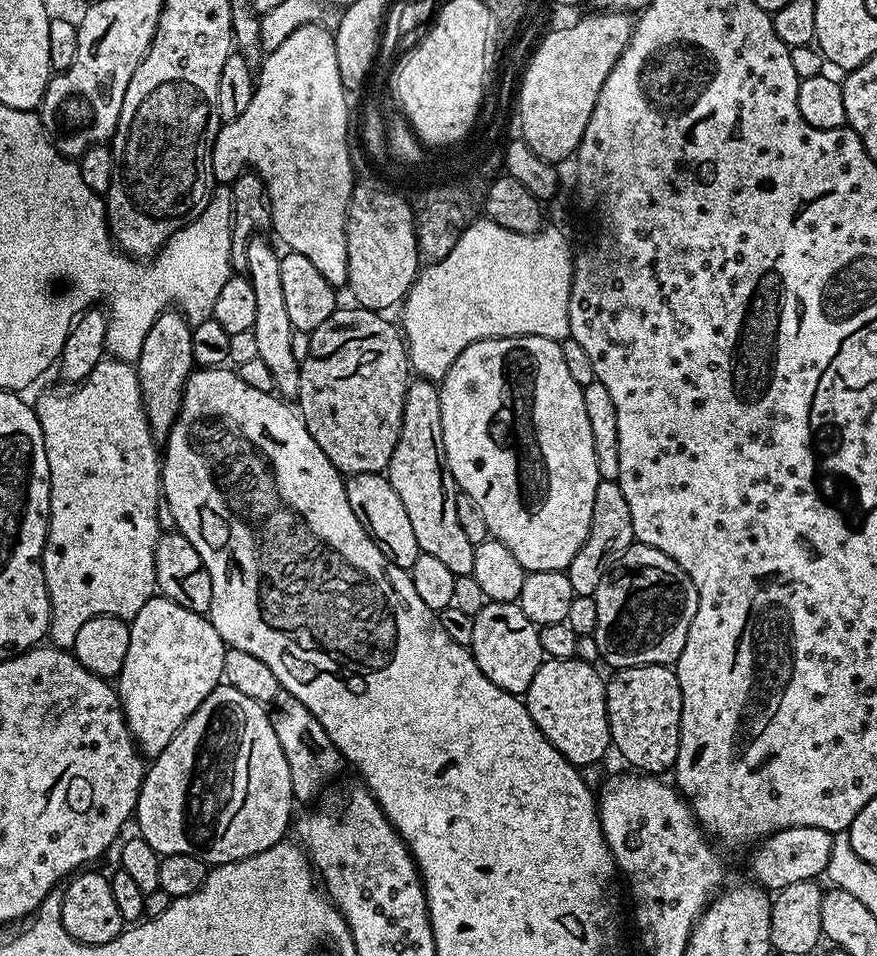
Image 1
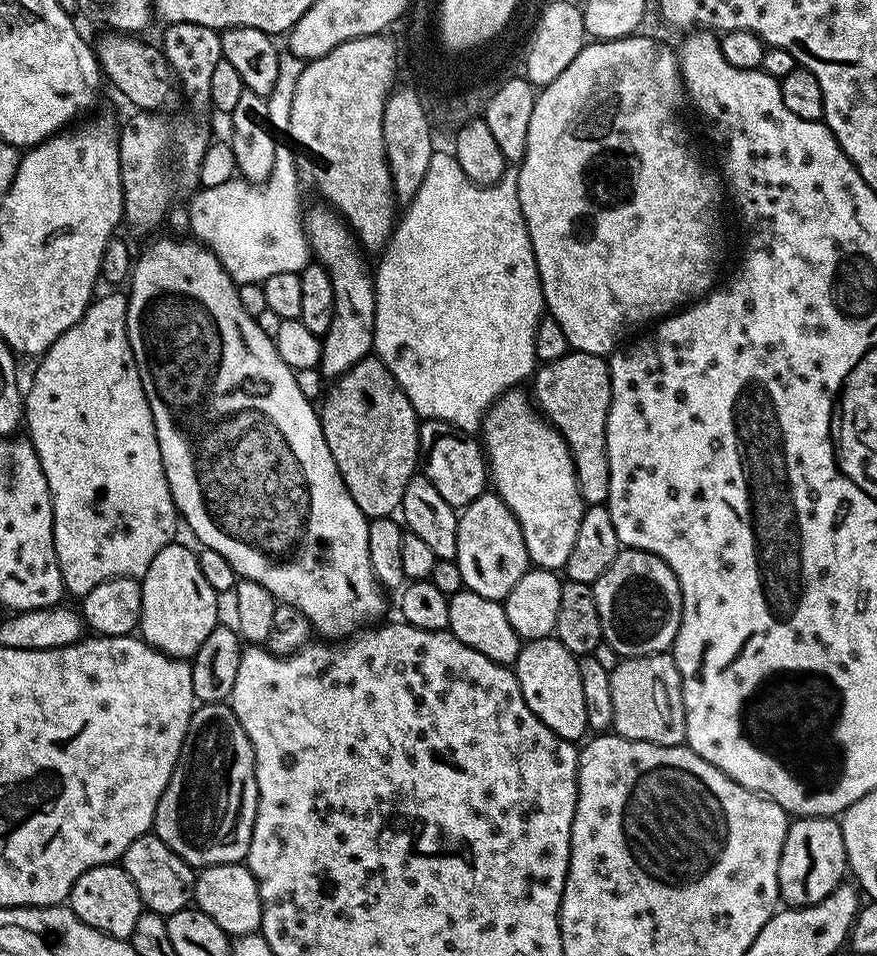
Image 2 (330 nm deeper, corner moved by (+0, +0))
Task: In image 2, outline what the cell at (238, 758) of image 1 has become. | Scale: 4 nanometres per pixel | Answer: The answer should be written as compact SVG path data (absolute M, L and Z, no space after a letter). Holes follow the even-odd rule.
M224 702L200 704L190 718L176 769L156 807L155 835L193 869L208 868L212 864L239 864L250 850L259 797L252 743L246 730L242 730L234 710Z

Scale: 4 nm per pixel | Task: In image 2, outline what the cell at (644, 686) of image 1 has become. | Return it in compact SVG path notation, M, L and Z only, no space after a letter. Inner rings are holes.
M671 655L629 656L608 673L610 699L614 701L612 728L627 740L658 746L681 747L686 741L686 714L682 698L682 678Z

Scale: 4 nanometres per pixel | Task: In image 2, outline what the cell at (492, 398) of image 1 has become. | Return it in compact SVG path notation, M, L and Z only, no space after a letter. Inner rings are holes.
M517 386L502 393L485 414L482 444L486 449L491 487L496 495L502 498L502 502L510 506L514 518L518 518L529 561L538 568L563 569L570 558L570 550L574 550L578 526L582 522L586 507L584 498L580 495L576 463L572 460L572 451L568 449L563 434L548 423L534 403L533 397L523 387Z

